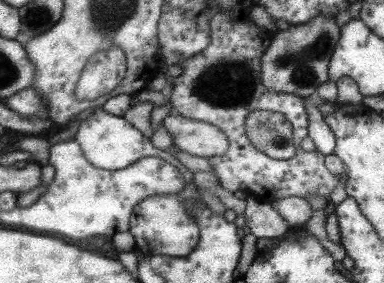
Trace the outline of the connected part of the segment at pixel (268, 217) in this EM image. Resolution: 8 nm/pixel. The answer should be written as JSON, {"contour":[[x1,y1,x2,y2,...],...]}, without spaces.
{"contour":[[248,194,247,206,243,213,246,231,257,239,274,239,289,233,289,223,273,208,271,202,260,201]]}

